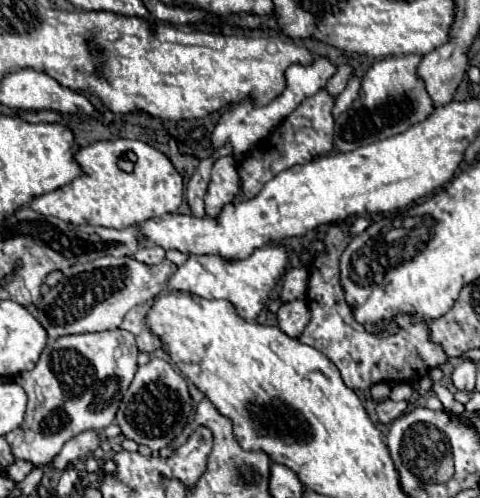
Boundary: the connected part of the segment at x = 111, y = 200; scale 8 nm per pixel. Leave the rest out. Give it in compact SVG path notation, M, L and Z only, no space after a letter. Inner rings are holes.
M137 139L97 141L75 153L77 163L85 171L85 177L73 179L69 185L35 197L31 209L43 215L59 217L73 225L101 225L109 229L125 229L139 225L145 219L175 213L183 201L183 179L173 163L155 147ZM123 153L135 153L135 171L125 173L117 161Z

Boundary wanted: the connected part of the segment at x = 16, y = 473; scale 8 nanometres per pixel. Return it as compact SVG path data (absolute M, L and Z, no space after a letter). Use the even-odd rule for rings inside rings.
M15 461L5 473L7 473L7 477L11 477L13 481L23 481L23 479L31 473L31 469L33 469L33 465L31 465L29 461Z

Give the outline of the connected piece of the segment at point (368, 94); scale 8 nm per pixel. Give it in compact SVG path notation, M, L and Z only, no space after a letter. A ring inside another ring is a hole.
M421 55L387 57L369 67L361 79L361 89L351 107L339 115L335 123L335 151L353 151L379 139L399 135L433 115L435 103L425 89L425 81L419 77L417 67Z

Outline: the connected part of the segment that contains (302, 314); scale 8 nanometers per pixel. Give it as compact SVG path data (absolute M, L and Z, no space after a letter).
M303 299L287 301L277 311L277 325L289 337L299 337L307 323L309 323L309 309Z

